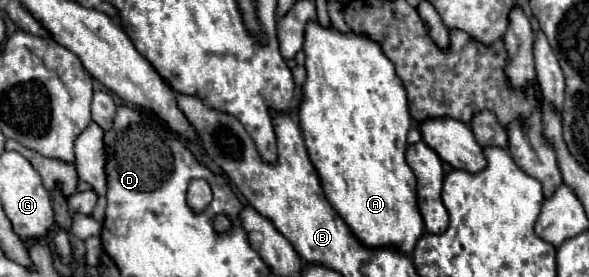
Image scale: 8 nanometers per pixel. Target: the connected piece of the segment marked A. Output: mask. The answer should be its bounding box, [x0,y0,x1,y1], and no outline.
[299,20,423,252]

